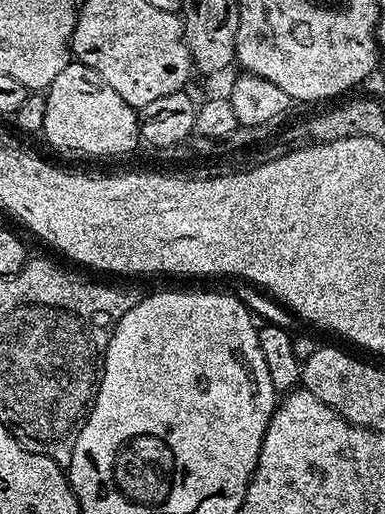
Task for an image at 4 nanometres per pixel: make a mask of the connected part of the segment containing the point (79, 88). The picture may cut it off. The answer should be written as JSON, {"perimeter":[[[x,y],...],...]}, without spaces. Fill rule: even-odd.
{"perimeter":[[[71,60],[52,80],[52,84],[45,91],[46,111],[44,112],[44,124],[42,134],[58,150],[75,150],[78,154],[130,154],[137,146],[140,146],[138,137],[138,116],[135,107],[129,106],[124,99],[116,96],[112,88],[92,68],[85,66],[83,62]]]}

